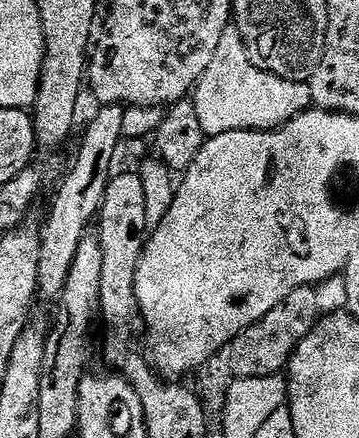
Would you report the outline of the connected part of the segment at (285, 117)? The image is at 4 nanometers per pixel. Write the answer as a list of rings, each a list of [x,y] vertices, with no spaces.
[[[236,27],[223,31],[219,47],[207,71],[203,71],[197,80],[197,88],[193,90],[191,100],[195,111],[199,111],[199,123],[203,126],[206,138],[240,129],[278,129],[313,105],[311,87],[306,82],[277,77],[251,61],[251,55]]]

